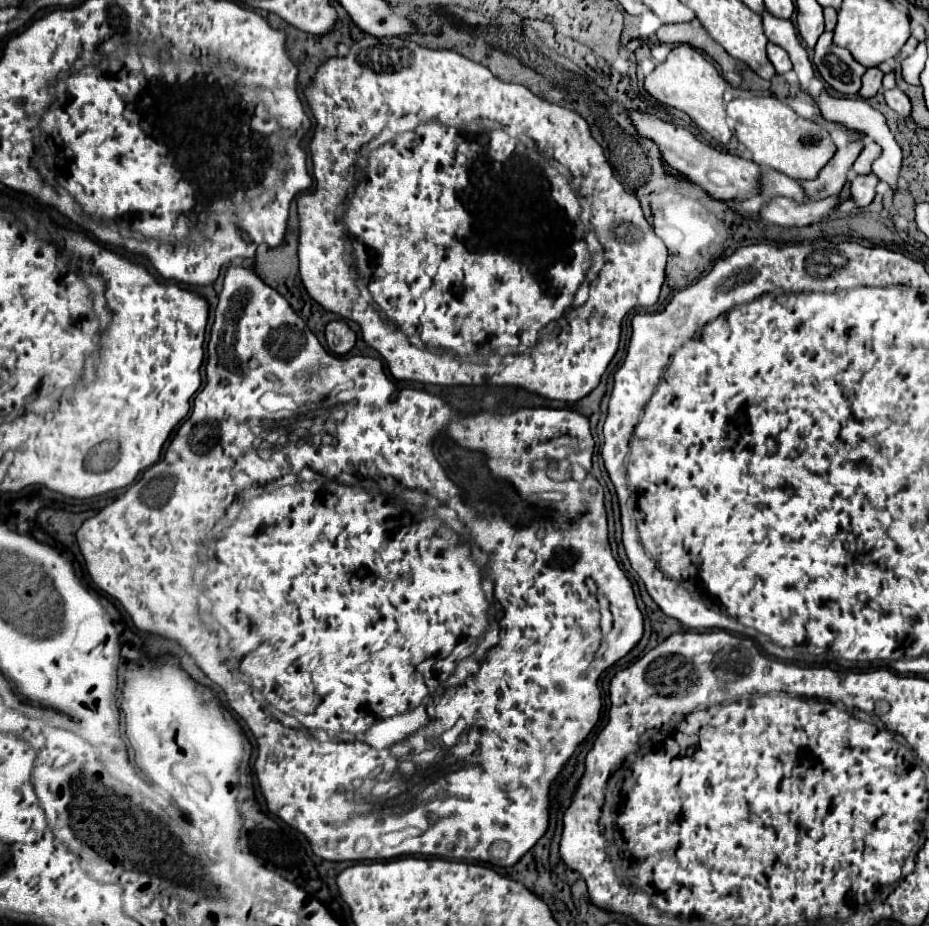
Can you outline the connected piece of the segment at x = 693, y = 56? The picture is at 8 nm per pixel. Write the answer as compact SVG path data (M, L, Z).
M689 44L675 46L667 60L661 62L647 78L645 78L645 90L663 106L671 106L677 110L683 110L699 128L703 128L709 136L713 136L717 142L727 144L733 136L731 126L727 124L725 114L725 102L723 92L727 88L727 82L719 76L715 66L695 48Z

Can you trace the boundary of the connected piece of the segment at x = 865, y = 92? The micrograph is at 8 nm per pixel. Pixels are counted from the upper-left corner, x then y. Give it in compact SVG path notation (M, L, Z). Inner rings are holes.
M869 68L865 74L863 74L863 86L859 90L859 94L863 98L871 98L879 92L881 88L881 80L883 80L883 72L879 68Z

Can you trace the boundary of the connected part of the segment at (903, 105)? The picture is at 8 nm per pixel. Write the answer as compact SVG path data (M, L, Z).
M893 88L893 90L887 90L885 92L885 100L889 104L889 108L893 108L897 114L901 116L911 116L911 102L909 98L899 90L899 88Z

